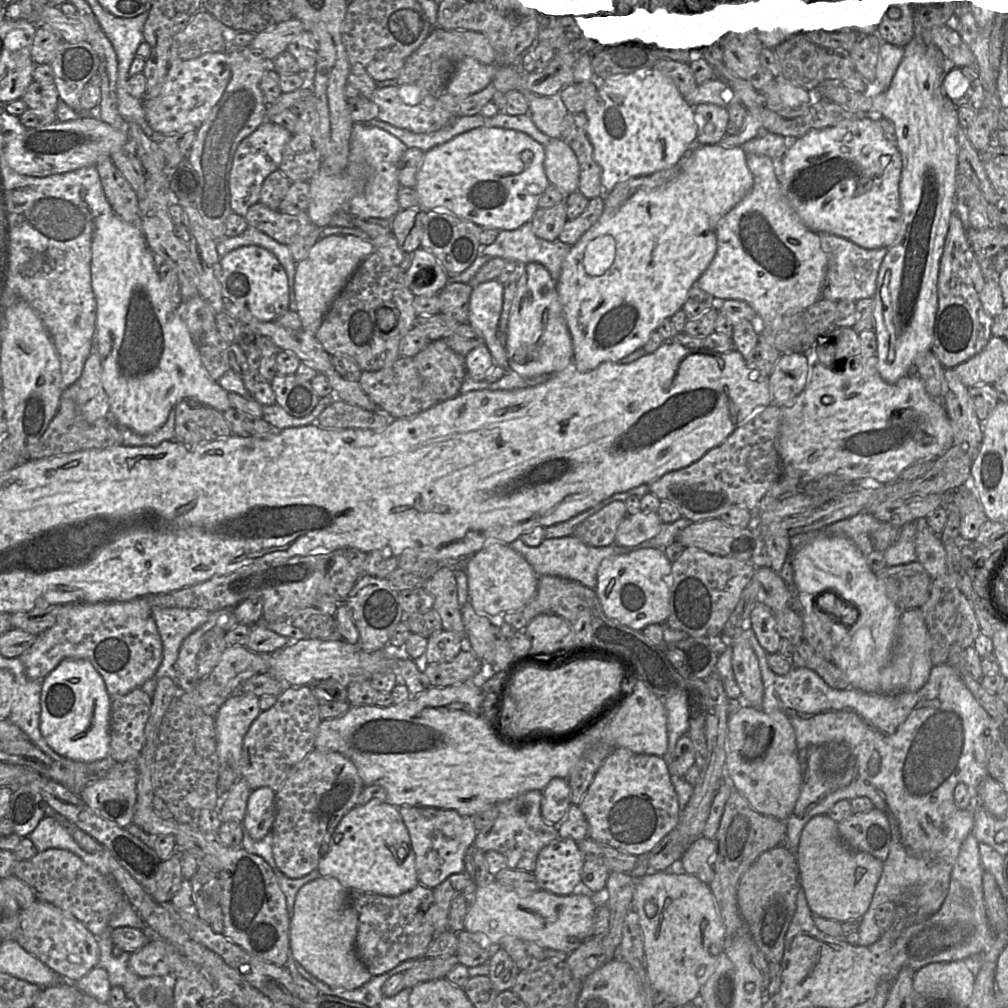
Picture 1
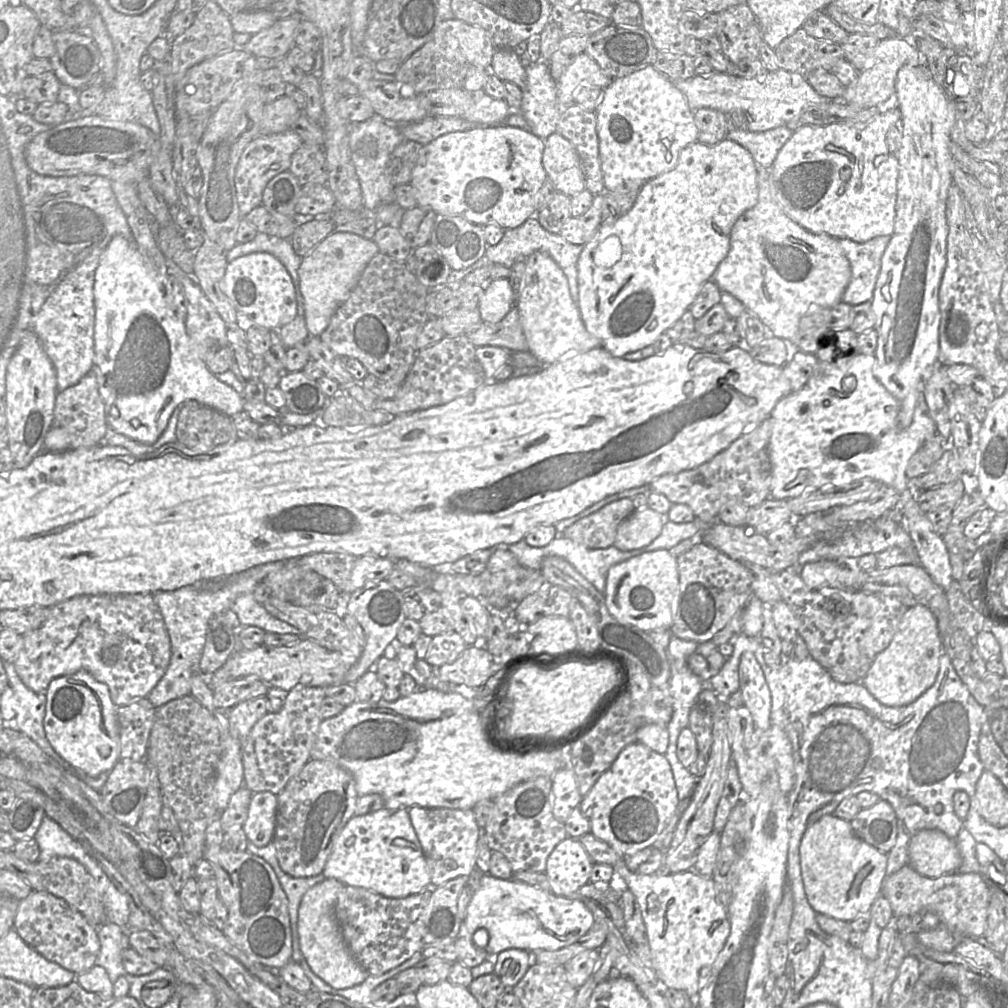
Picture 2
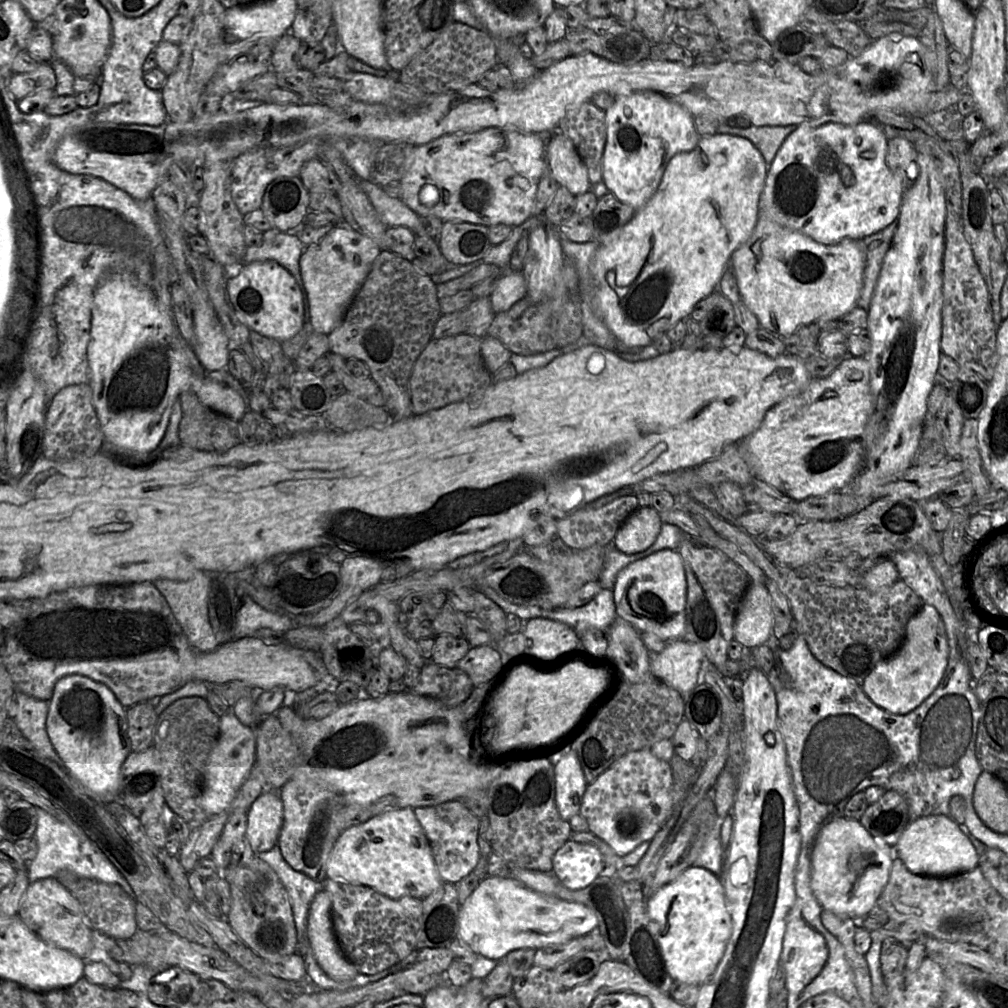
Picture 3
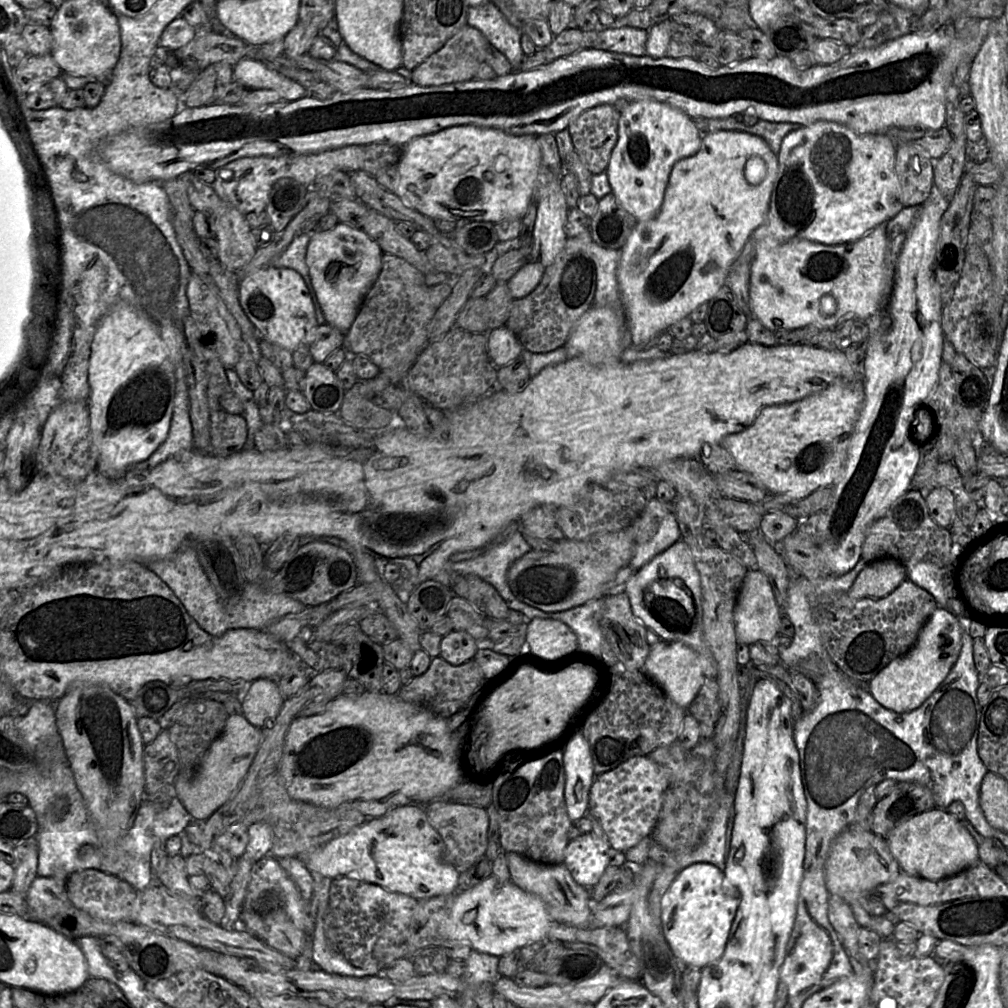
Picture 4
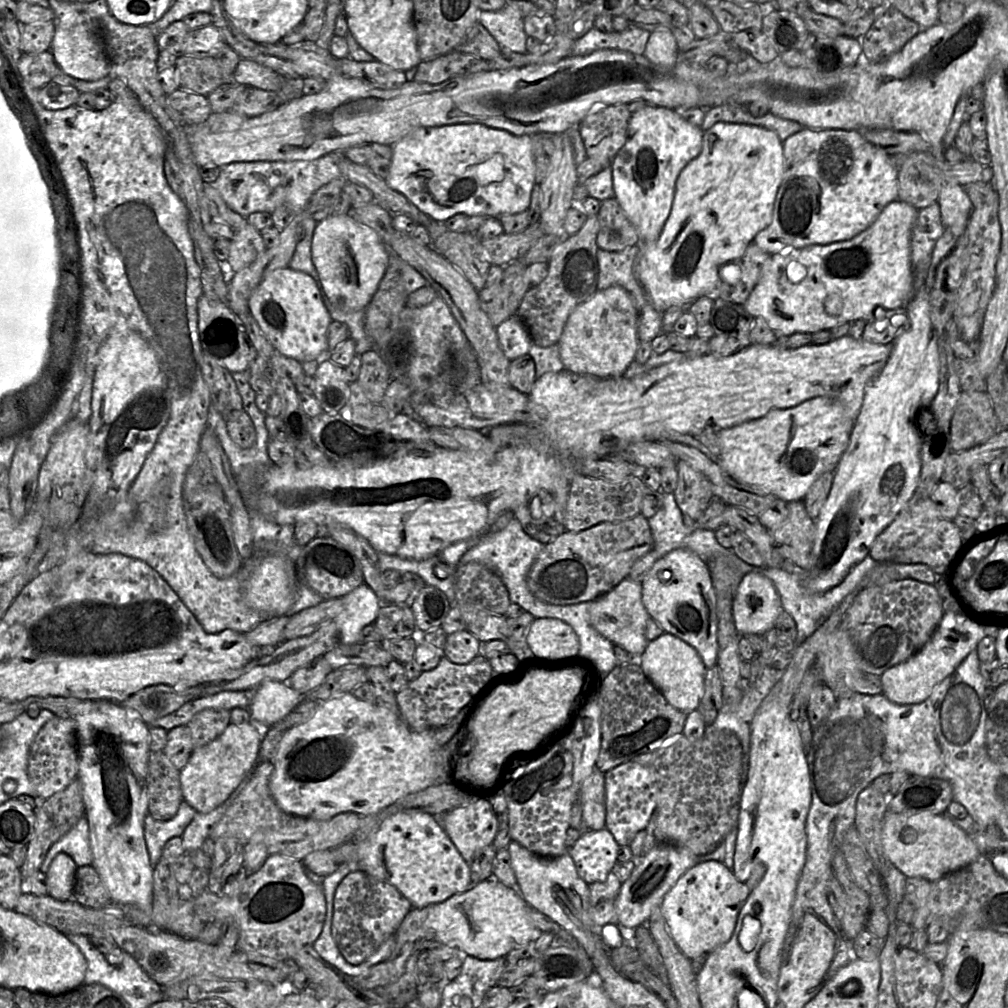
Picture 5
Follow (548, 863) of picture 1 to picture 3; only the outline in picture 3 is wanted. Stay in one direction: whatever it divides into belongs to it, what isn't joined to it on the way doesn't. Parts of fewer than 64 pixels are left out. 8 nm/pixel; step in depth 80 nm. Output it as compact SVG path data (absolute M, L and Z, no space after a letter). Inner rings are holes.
M569 839L553 856L552 874L567 889L582 889L590 885L599 877L601 863L601 852L595 846Z

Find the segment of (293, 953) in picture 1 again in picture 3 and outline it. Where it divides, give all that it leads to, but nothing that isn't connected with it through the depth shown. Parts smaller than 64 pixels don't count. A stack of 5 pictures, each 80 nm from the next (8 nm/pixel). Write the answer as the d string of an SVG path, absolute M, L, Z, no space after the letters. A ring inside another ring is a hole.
M321 888L309 908L307 938L315 960L324 973L336 981L350 981L359 975L356 966L343 954L334 933L332 897Z

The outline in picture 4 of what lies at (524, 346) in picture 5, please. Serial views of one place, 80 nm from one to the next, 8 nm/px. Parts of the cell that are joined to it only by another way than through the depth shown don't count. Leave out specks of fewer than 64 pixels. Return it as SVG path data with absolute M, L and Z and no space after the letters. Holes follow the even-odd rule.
M505 325L487 333L487 352L491 362L502 368L519 358L525 350L515 334Z

